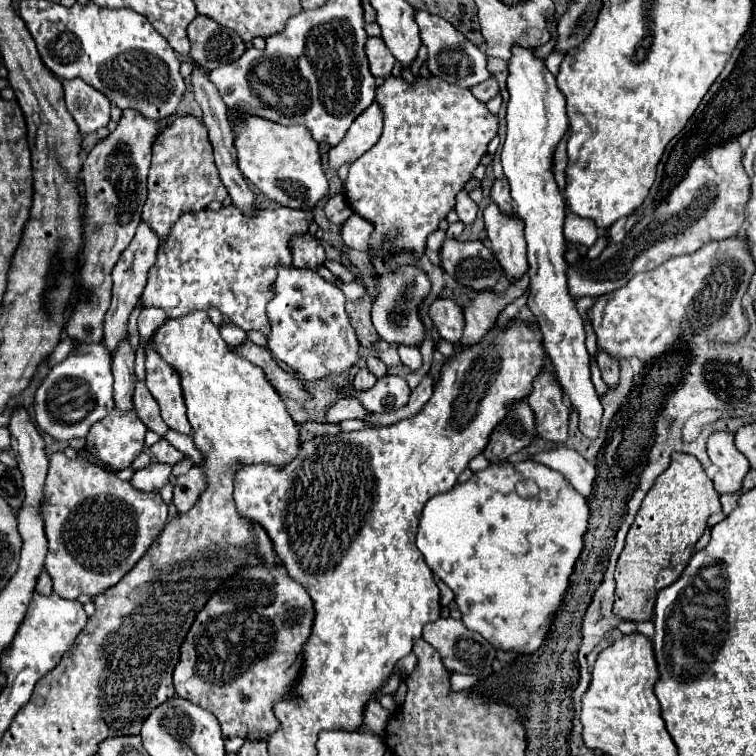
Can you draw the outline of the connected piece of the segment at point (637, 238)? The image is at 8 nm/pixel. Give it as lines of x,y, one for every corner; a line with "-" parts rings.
724,141
724,145
714,145
704,153
704,157
696,157
692,161
688,175
670,191
670,195
650,213
644,215
632,231
626,235
622,243
608,243
608,247
596,257
596,259
580,259
574,265
568,265
566,275
568,275
568,291
574,299
580,297
598,297
604,293
612,293
628,283
628,279
636,273
656,269
664,261
676,257
676,255
686,255
696,251
700,245
712,241
712,239
726,239
732,237
740,231
744,219
746,219
746,203
750,197
750,181
742,165
742,147
736,141

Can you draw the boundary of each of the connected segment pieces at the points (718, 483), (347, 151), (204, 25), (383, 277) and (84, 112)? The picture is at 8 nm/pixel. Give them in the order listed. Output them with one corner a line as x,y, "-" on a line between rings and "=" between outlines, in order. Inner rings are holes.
714,431
708,441
706,441
706,449
708,449
708,457
712,465
718,465
718,473
714,475
714,487
718,493
736,493
740,491
742,479
750,469
750,463
744,455
740,455
740,451
734,447
734,435
728,431
=
374,103
370,105
362,117
358,117
346,137
328,151
328,165
332,171
338,171
346,163
354,163
360,155
364,155
370,147
376,145
378,137
382,133
382,113
380,107
=
198,15
188,25
188,39
192,45
190,57
208,69
236,61
246,51
240,35
204,15
=
402,267
394,273
386,269
376,269
378,275
378,297
372,303
372,323
376,333
388,343
404,343
404,345
420,345
424,337
424,327
418,319
418,305
430,291
430,281
424,271
416,267
=
64,79
62,85
66,93
66,107
82,133
90,133
108,125
110,101
98,89
92,89
92,85
80,79

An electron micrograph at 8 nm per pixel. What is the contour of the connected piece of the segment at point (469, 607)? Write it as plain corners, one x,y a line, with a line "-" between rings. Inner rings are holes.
530,461
490,463
466,483
454,485
450,491
432,497
424,505
416,547
424,555
432,573
454,591
462,623
468,629
480,633
498,651
530,655
546,639
554,613
570,587
570,575
574,573
576,559
582,551
582,537
588,529
588,513
584,495
580,495
560,473
-
522,479
536,481
540,489
536,497
518,497
514,487

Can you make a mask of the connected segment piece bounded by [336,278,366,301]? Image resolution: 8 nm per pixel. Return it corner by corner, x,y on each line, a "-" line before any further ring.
337,278
336,285
337,284
339,284
339,288
343,291
347,301
356,301
363,297
366,292
365,287
356,282
347,284

